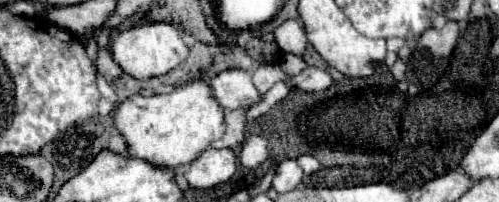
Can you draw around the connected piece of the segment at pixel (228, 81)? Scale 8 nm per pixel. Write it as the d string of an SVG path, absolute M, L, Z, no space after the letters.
M228 69L210 79L212 93L220 107L240 109L258 103L258 91L252 83L252 77L242 69Z

